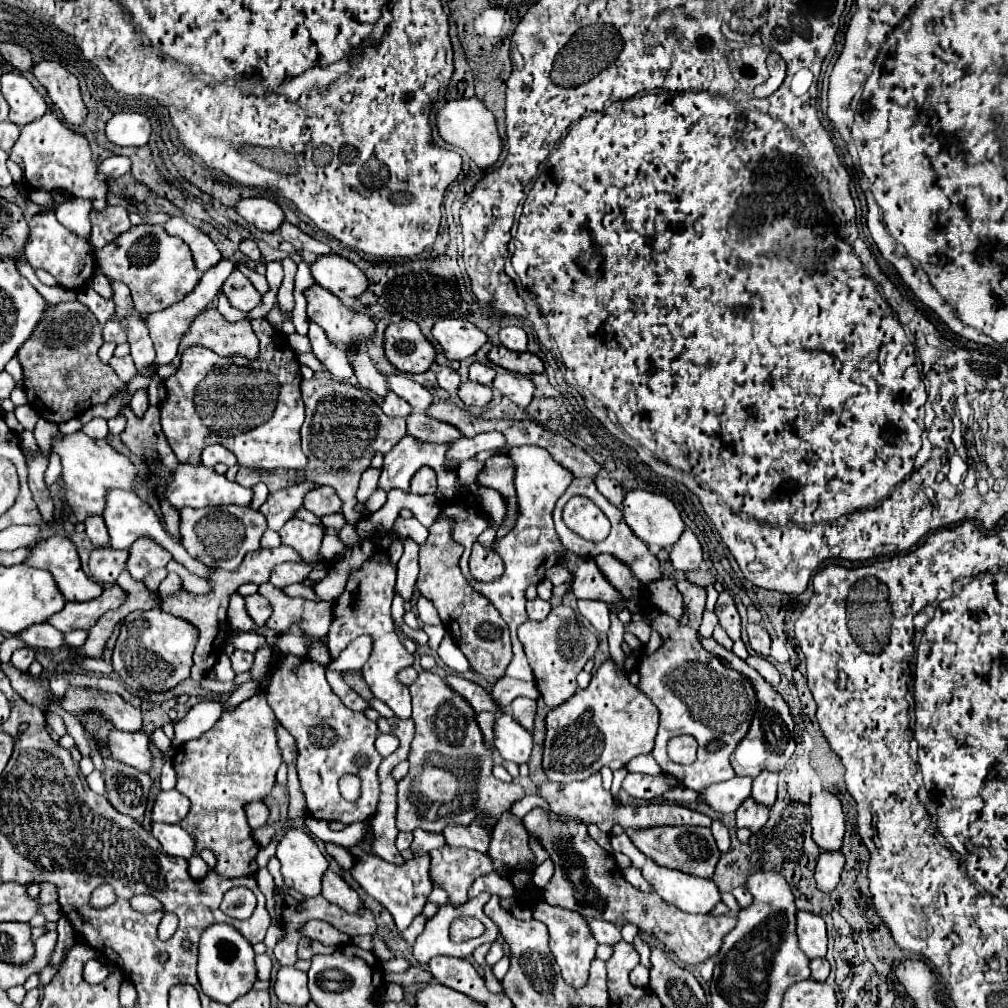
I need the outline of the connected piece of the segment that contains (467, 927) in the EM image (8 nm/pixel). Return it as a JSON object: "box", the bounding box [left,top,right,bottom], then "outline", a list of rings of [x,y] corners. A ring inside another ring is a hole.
{"box":[451,916,483,942],"outline":[[[471,916],[455,918],[455,922],[451,924],[451,940],[453,942],[465,942],[465,940],[477,938],[481,932],[483,932],[483,924]]]}

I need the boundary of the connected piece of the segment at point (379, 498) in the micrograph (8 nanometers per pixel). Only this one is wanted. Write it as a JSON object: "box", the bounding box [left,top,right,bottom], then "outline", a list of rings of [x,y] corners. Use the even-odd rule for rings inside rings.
{"box":[365,490,387,512],"outline":[[[377,490],[377,492],[373,492],[373,496],[365,502],[365,506],[367,506],[369,512],[377,512],[377,510],[385,504],[385,500],[387,500],[387,494],[385,494],[383,490]]]}

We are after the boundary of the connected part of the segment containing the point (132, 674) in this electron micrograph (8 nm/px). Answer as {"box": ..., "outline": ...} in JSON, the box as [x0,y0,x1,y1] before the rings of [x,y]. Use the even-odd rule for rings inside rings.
{"box":[113,606,197,692],"outline":[[[155,606],[151,610],[137,610],[137,612],[131,612],[125,620],[123,620],[123,626],[121,626],[121,634],[117,638],[117,644],[115,644],[115,650],[113,650],[113,672],[131,688],[131,690],[141,690],[145,688],[147,692],[167,692],[171,688],[175,688],[177,684],[181,684],[183,680],[189,678],[189,672],[191,672],[191,662],[193,662],[193,650],[195,650],[195,638],[197,638],[197,630],[195,626],[191,626],[187,620],[181,620],[181,618],[175,618],[173,614],[167,614],[161,610],[161,606]],[[129,640],[139,640],[141,648],[147,650],[147,660],[145,660],[145,670],[123,670],[121,668],[121,652],[125,648],[125,644]]]}

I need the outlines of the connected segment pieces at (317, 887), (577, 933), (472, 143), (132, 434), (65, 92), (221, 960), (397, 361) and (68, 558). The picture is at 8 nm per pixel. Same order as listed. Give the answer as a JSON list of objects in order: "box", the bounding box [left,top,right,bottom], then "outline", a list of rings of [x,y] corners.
[{"box":[275,830,329,896],"outline":[[[289,830],[279,840],[275,856],[281,862],[281,876],[289,888],[303,896],[321,892],[321,876],[329,864],[305,830]]]},{"box":[515,882,597,988],"outline":[[[519,882],[515,892],[517,892],[519,898],[523,898],[523,906],[529,906],[533,918],[547,926],[547,930],[549,930],[549,948],[551,948],[551,952],[555,956],[557,966],[561,968],[563,980],[567,984],[571,984],[573,988],[583,986],[587,982],[587,978],[589,978],[589,964],[593,962],[595,948],[597,948],[597,942],[595,942],[595,938],[591,934],[591,926],[587,926],[587,920],[583,916],[575,914],[573,910],[565,910],[565,908],[551,906],[551,904],[543,902],[541,890],[539,888],[527,888],[525,882]]]},{"box":[437,98,503,168],"outline":[[[463,98],[463,100],[447,102],[437,112],[437,130],[439,130],[439,136],[447,144],[463,150],[479,168],[493,166],[497,162],[499,154],[503,152],[503,142],[497,132],[495,116],[479,98]]]},{"box":[121,406,177,470],"outline":[[[149,406],[145,416],[139,420],[133,414],[127,414],[127,430],[121,434],[121,440],[135,456],[141,456],[145,448],[157,450],[165,464],[165,470],[173,470],[177,464],[177,458],[169,448],[159,424],[159,408],[155,406]]]},{"box":[33,62,87,126],"outline":[[[39,62],[33,68],[33,76],[45,86],[51,102],[61,110],[63,118],[71,126],[83,126],[87,118],[87,108],[79,92],[79,80],[69,74],[57,62]]]},{"box":[197,924,257,1004],"outline":[[[227,924],[209,926],[199,940],[197,974],[199,974],[203,992],[221,1004],[231,1004],[239,996],[247,994],[251,990],[253,982],[257,980],[253,958],[255,958],[255,954],[253,954],[251,944],[233,926],[227,926]]]},{"box":[385,320,435,372],"outline":[[[411,320],[389,324],[385,330],[385,358],[401,372],[425,372],[435,358],[435,348]]]},{"box":[23,536,103,602],"outline":[[[51,536],[41,542],[37,542],[27,556],[27,562],[23,562],[31,568],[41,568],[51,572],[55,584],[59,586],[65,600],[71,602],[87,602],[97,598],[103,588],[95,582],[91,582],[85,572],[81,570],[79,556],[75,544],[65,536]]]}]

